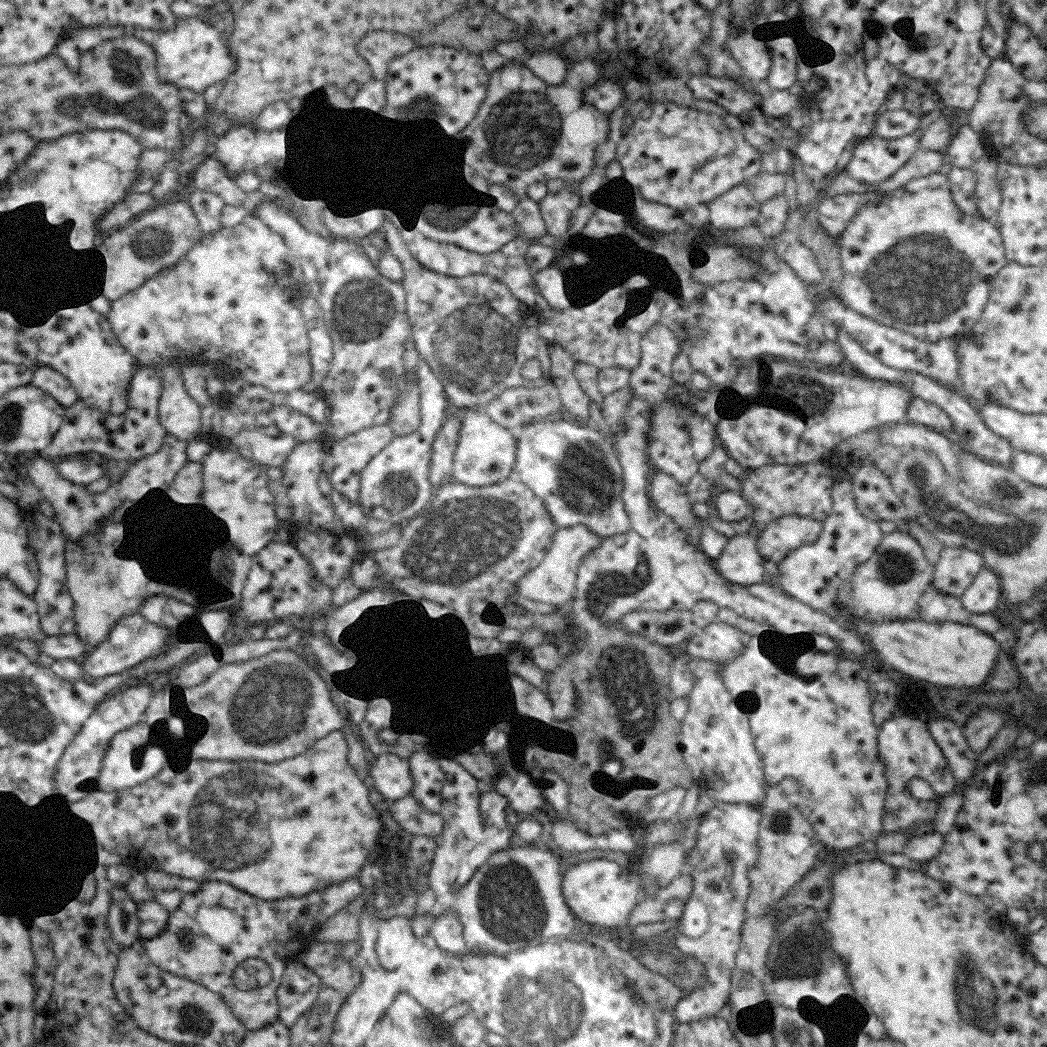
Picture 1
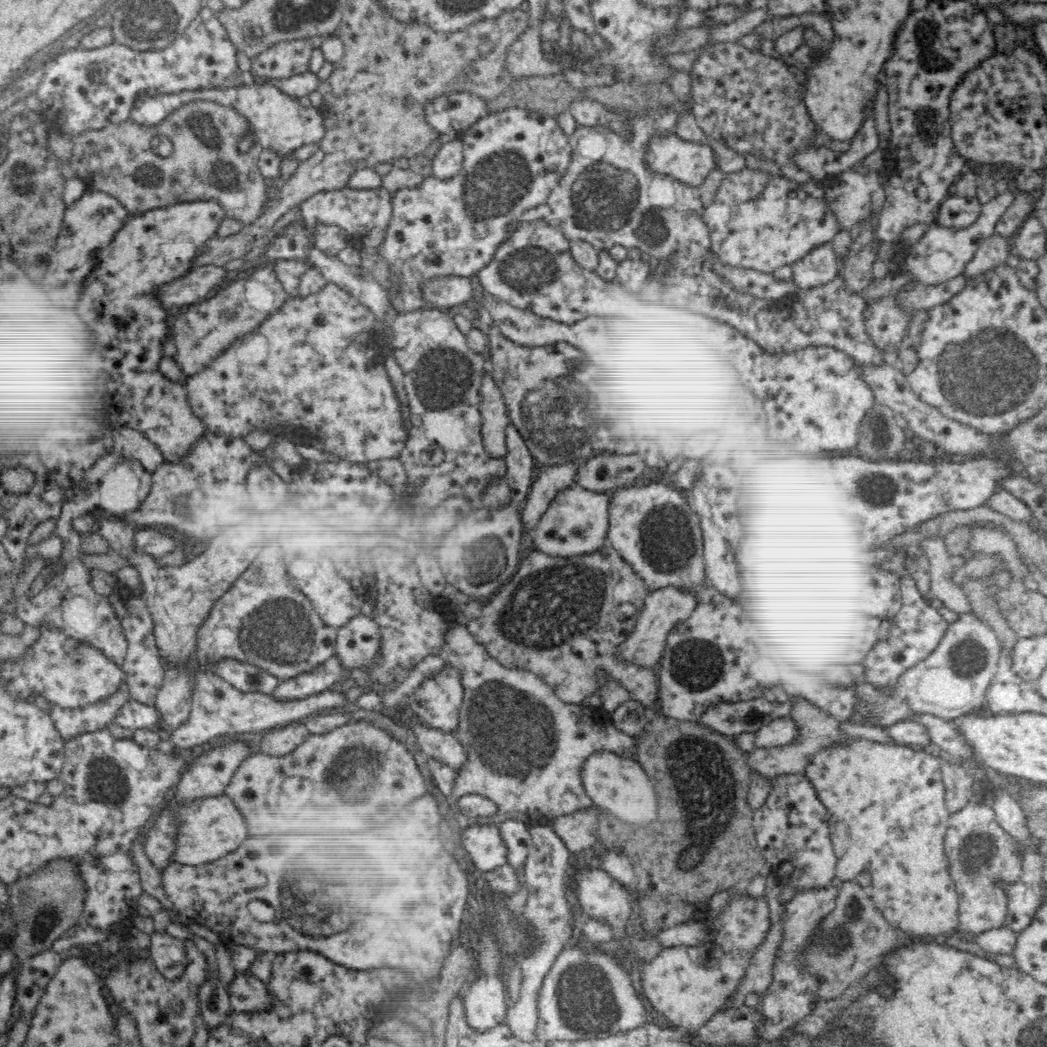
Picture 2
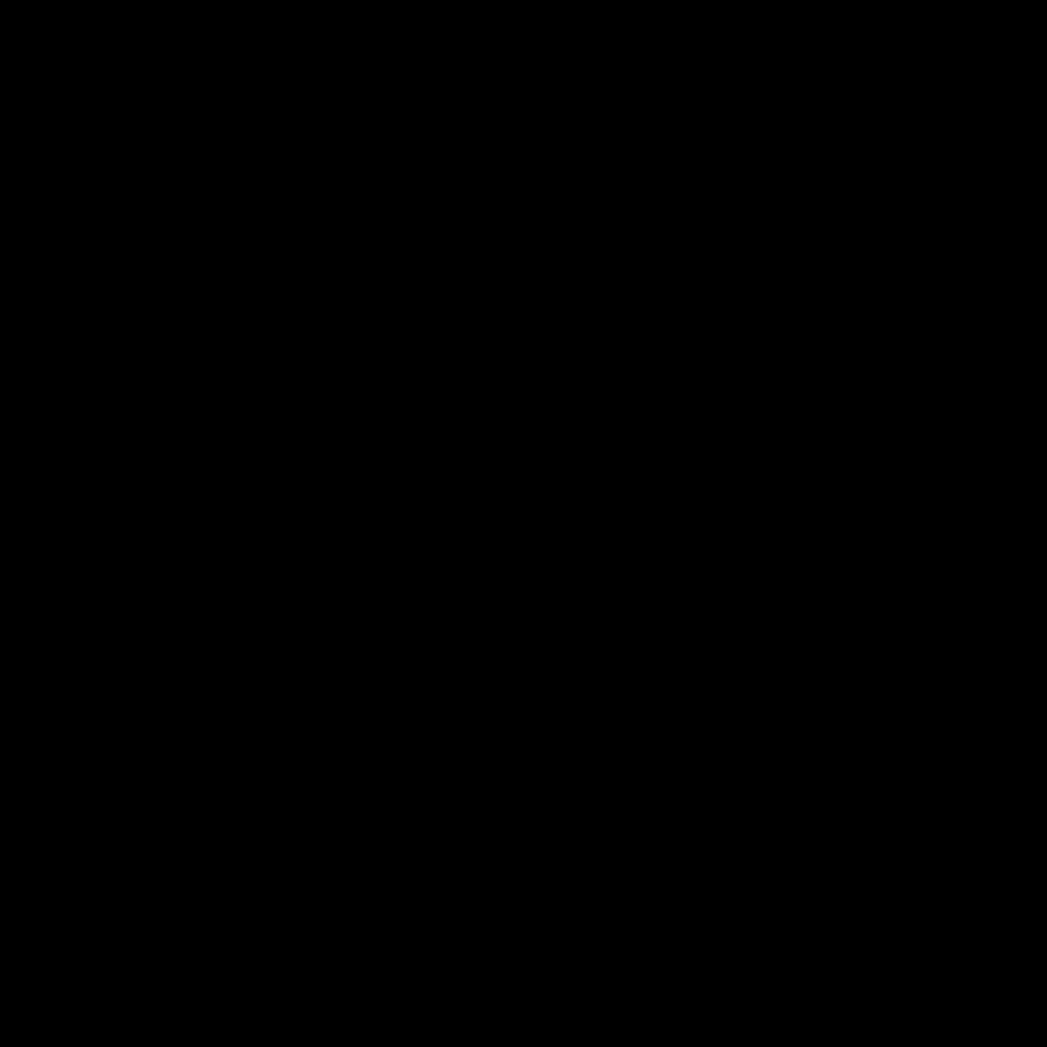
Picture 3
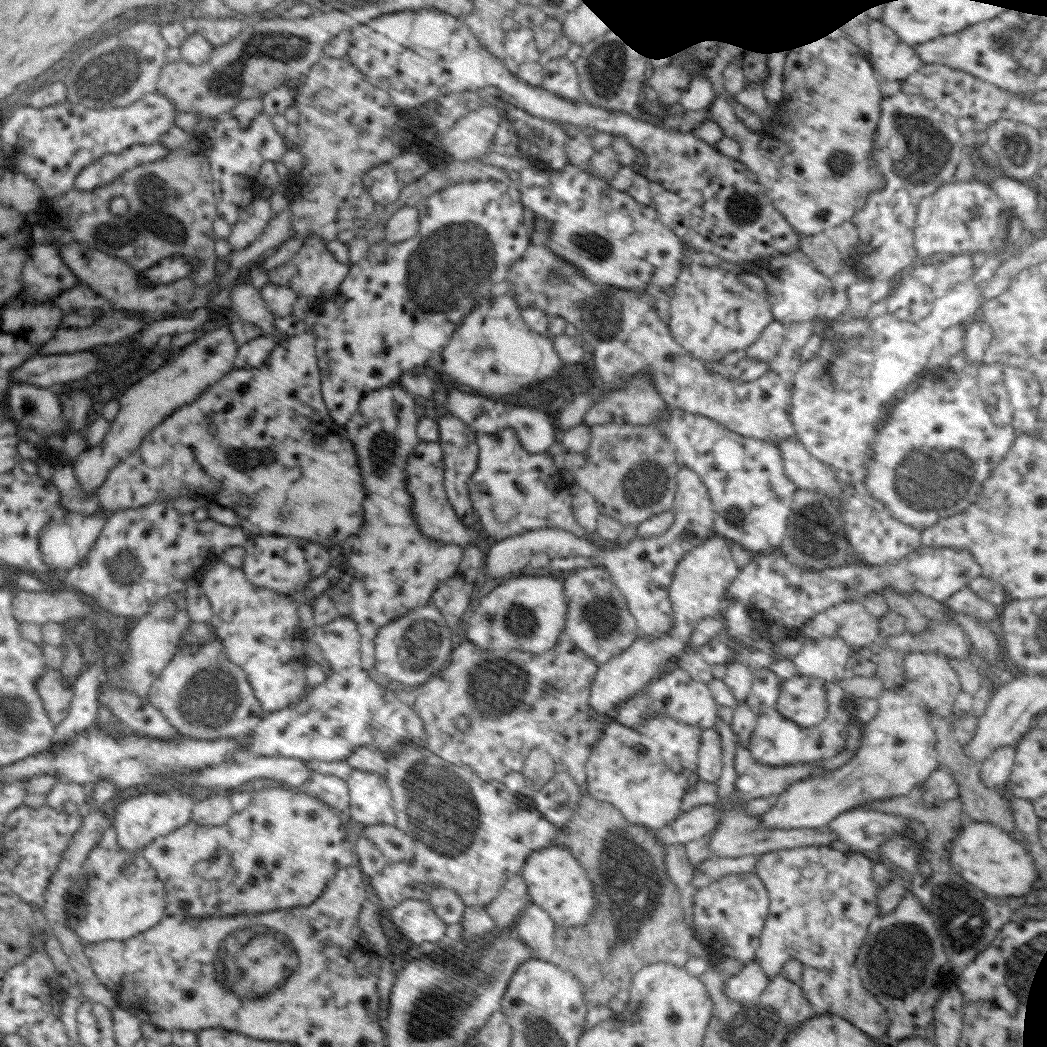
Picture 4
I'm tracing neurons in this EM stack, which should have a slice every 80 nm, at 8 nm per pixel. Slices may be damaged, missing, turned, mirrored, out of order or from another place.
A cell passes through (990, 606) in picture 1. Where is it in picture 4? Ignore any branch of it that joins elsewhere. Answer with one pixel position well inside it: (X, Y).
(996, 768)

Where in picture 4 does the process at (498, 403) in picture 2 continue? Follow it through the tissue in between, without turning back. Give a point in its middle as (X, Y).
(425, 477)

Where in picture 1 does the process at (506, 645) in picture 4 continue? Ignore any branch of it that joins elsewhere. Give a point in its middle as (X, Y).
(486, 453)

